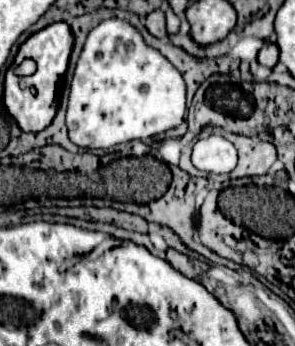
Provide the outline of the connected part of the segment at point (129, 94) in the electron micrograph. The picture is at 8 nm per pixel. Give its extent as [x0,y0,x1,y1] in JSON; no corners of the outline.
[67,18,185,148]

